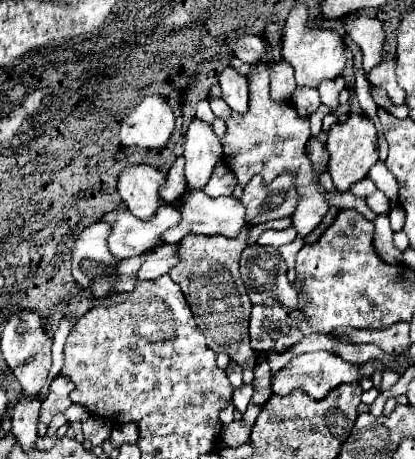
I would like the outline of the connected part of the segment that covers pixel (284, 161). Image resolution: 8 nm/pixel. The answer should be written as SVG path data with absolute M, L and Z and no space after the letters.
M269 21L265 25L263 39L271 49L271 57L267 61L259 61L253 65L253 71L247 75L249 79L249 111L247 113L231 113L225 121L225 137L223 143L223 161L231 167L241 187L245 187L253 175L261 175L263 183L269 185L279 173L295 175L295 187L299 189L299 207L293 213L293 227L301 235L309 235L327 213L327 203L321 195L321 185L315 185L311 179L311 161L305 153L307 141L311 137L309 119L301 117L291 101L273 101L269 95L269 71L271 65L281 59L281 43L283 43L285 23L283 21Z

